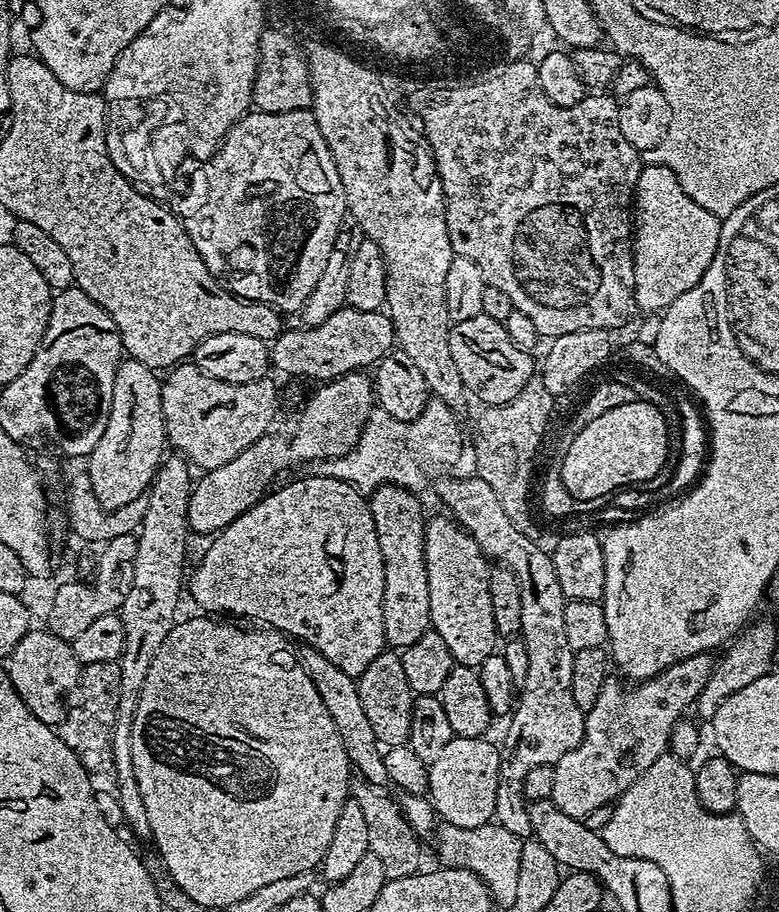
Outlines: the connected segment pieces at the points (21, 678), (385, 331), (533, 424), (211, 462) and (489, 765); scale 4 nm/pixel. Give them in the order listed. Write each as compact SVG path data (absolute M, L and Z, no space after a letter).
M29 630L22 642L14 646L14 650L6 657L8 677L18 690L18 698L26 702L30 714L38 718L38 722L46 722L59 726L66 719L66 697L80 677L81 665L74 658L71 643L56 637L47 630Z
M339 308L326 322L285 330L271 341L270 364L288 376L309 376L315 382L337 380L347 372L359 372L375 366L396 344L396 331L387 311L363 312Z
M543 379L528 380L522 390L510 402L494 404L483 409L484 413L476 420L476 468L475 475L486 481L490 490L498 494L502 510L534 541L539 541L540 528L532 521L532 508L528 505L528 495L532 492L532 463L536 460L536 451L544 438L544 431L552 420L554 397L546 390Z
M181 362L163 377L160 385L162 398L162 415L164 415L164 436L177 453L187 460L189 465L200 467L200 470L226 466L230 458L238 458L246 446L258 442L258 438L269 435L272 419L276 416L276 403L280 396L276 393L276 384L272 378L258 382L218 382L210 374L202 374L198 366L191 362Z
M453 736L441 756L428 765L426 795L443 823L459 828L477 828L489 823L496 815L499 777L500 748L497 745L492 745L484 736Z

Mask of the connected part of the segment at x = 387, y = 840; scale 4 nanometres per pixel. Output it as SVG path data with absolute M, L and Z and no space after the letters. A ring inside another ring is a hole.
M356 778L350 784L351 799L362 806L362 815L366 817L366 827L370 846L368 850L382 861L382 870L386 870L386 880L394 878L406 878L410 874L421 871L420 864L420 844L421 837L417 836L416 831L406 822L404 811L400 809L400 801L383 784L371 784L363 778Z

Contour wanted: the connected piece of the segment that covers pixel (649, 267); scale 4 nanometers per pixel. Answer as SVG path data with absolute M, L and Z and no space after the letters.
M659 162L643 165L634 193L635 296L640 310L656 314L693 289L717 253L721 219L685 193L677 175Z

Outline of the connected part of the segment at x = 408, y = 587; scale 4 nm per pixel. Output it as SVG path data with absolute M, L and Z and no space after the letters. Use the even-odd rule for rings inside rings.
M383 484L372 489L368 509L374 518L378 546L384 563L384 589L382 590L382 618L384 643L389 649L403 650L414 646L422 634L432 626L430 618L430 582L424 553L424 526L426 515L420 505L421 497L396 484Z

